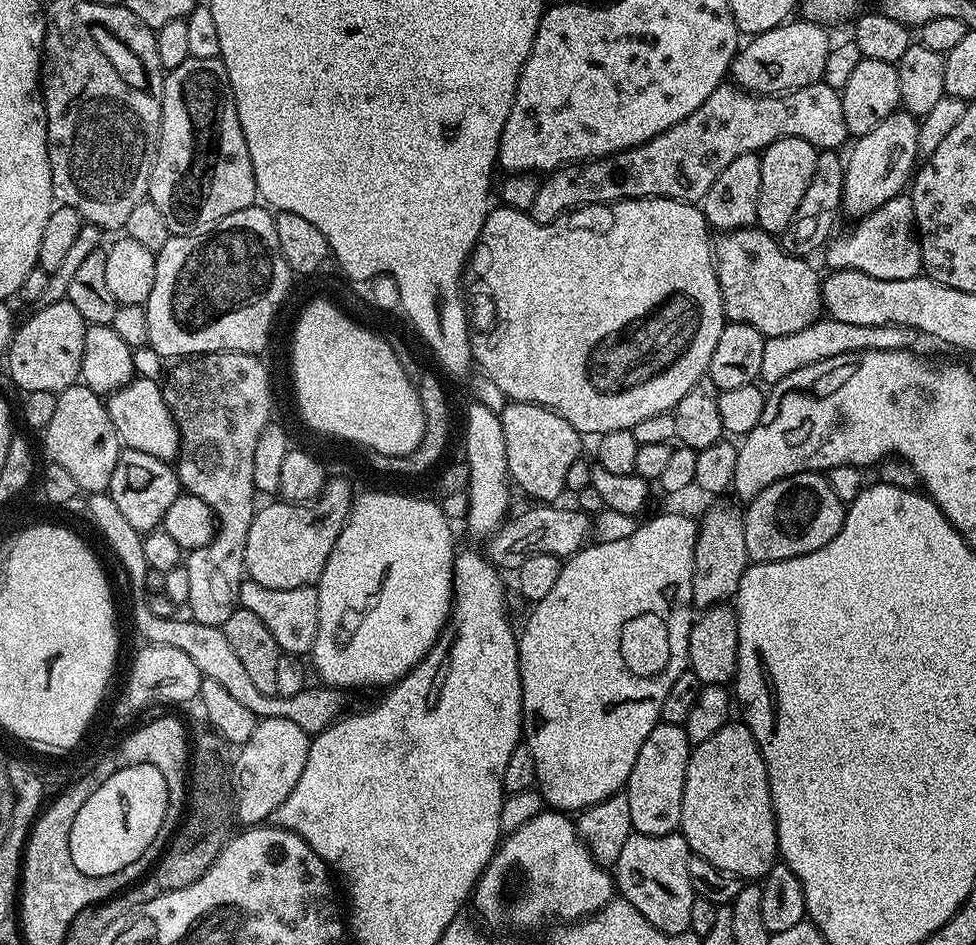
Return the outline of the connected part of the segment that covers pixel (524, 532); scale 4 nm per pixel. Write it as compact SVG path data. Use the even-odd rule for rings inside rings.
M540 502L532 507L536 508L528 508L516 517L513 515L505 519L504 523L487 537L486 555L488 561L495 564L497 569L518 569L524 565L526 558L534 558L538 554L567 558L589 543L590 533L594 528L589 513L581 512L575 506L556 508L560 506L552 502Z

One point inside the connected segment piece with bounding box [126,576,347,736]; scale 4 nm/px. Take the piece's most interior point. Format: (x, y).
(314, 708)

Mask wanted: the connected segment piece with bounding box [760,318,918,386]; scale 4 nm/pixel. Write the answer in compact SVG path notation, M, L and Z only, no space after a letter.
M831 318L814 321L806 330L798 330L798 334L782 334L765 339L762 350L762 370L760 380L771 386L777 384L786 374L794 374L794 370L802 370L802 366L810 366L810 362L818 362L822 358L834 358L847 352L862 350L898 350L903 352L913 347L918 334L912 328L899 324L886 326L850 326L850 322L838 322Z

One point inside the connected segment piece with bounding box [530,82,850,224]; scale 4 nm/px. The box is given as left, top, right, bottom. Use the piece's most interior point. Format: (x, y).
(681, 163)

